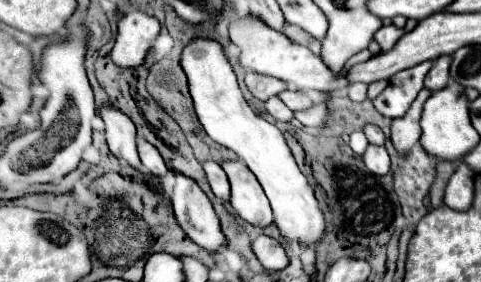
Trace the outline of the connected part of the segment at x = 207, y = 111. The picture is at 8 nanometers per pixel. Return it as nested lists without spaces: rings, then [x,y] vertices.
[[[211,38],[191,40],[191,44],[187,44],[181,52],[181,68],[189,78],[189,94],[193,98],[195,114],[201,126],[205,128],[207,136],[233,150],[255,174],[271,202],[273,218],[281,230],[281,236],[299,244],[317,242],[325,230],[325,220],[313,196],[313,190],[307,178],[297,168],[283,134],[265,118],[259,118],[245,102],[237,84],[237,76],[229,60],[225,58],[221,44]]]

